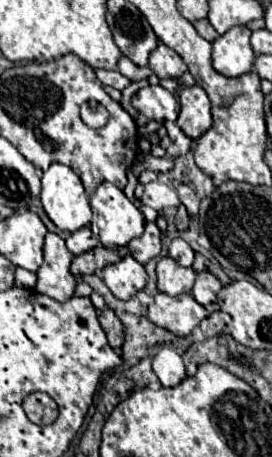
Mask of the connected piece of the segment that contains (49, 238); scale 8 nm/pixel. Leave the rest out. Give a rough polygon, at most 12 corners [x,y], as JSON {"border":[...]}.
{"border":[[47,233],[35,289],[67,301],[77,287],[73,253]]}

